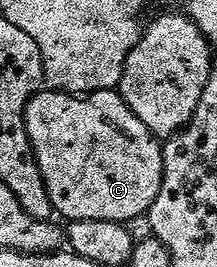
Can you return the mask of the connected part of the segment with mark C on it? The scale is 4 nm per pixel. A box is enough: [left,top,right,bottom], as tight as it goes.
[26,90,164,224]

